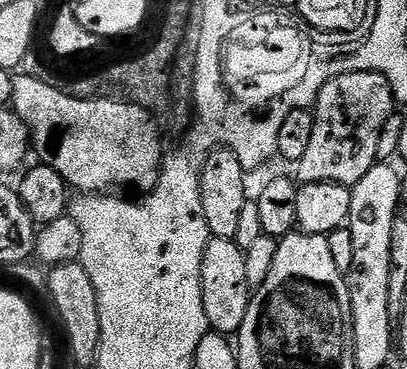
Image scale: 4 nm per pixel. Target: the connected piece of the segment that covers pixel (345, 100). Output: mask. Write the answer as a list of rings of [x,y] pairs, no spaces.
[[[340,73],[316,94],[314,135],[306,155],[295,162],[294,177],[300,185],[338,183],[356,185],[370,167],[378,164],[378,135],[390,115],[388,80],[381,73]]]

